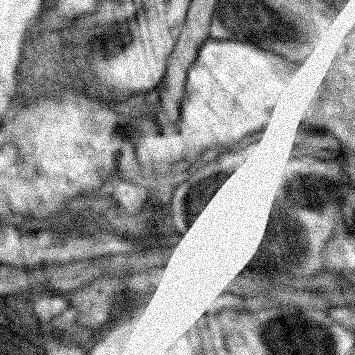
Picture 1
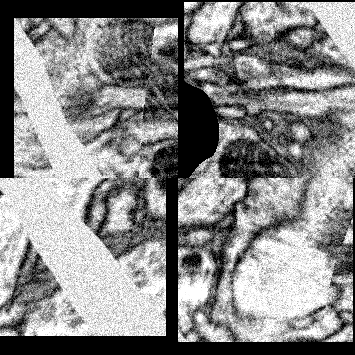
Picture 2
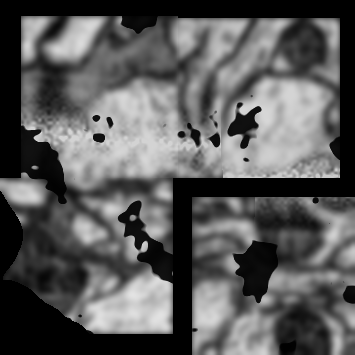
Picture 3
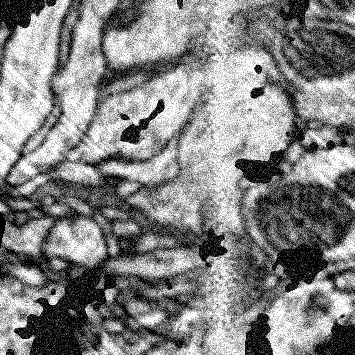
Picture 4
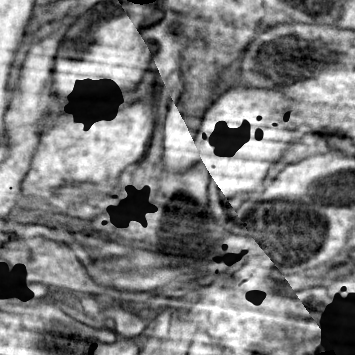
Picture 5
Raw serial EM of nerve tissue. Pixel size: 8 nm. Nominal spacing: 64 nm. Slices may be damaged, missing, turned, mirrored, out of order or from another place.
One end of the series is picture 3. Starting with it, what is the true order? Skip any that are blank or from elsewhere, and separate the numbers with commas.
3, 1, 2, 5, 4

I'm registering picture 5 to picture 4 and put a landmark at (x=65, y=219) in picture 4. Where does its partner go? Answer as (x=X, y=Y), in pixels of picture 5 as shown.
(x=41, y=247)

